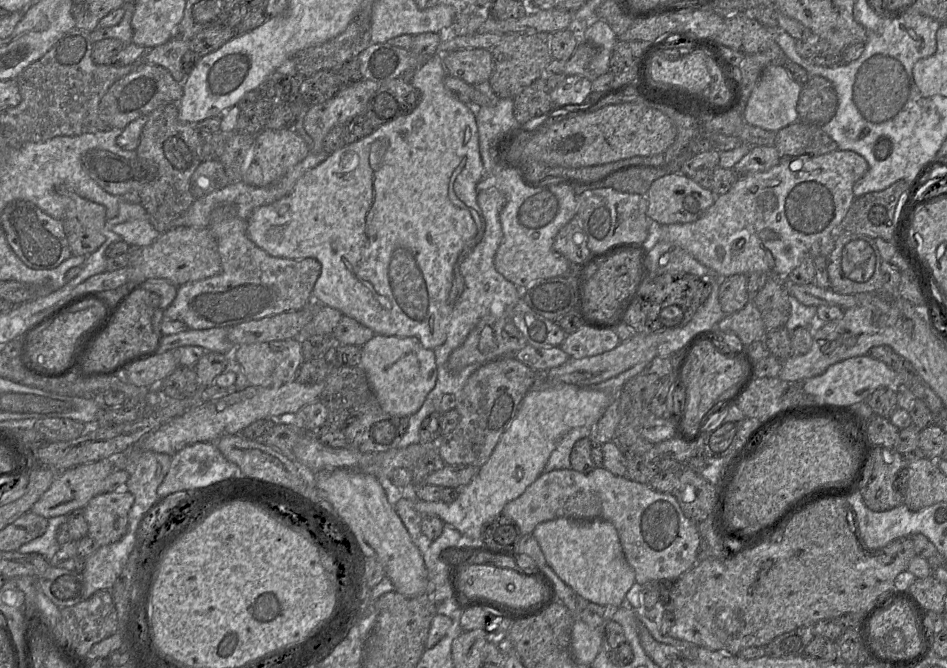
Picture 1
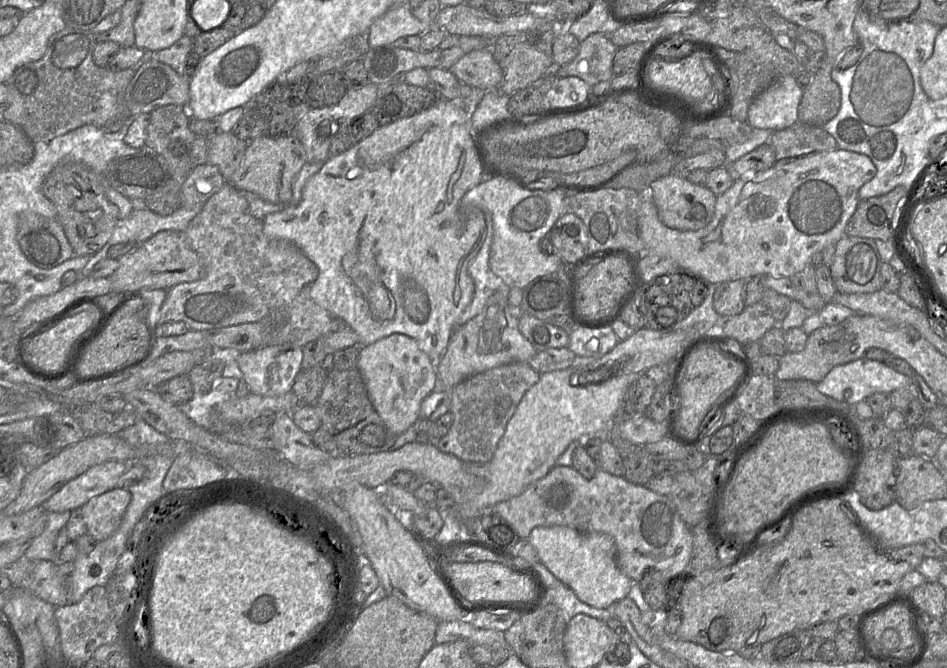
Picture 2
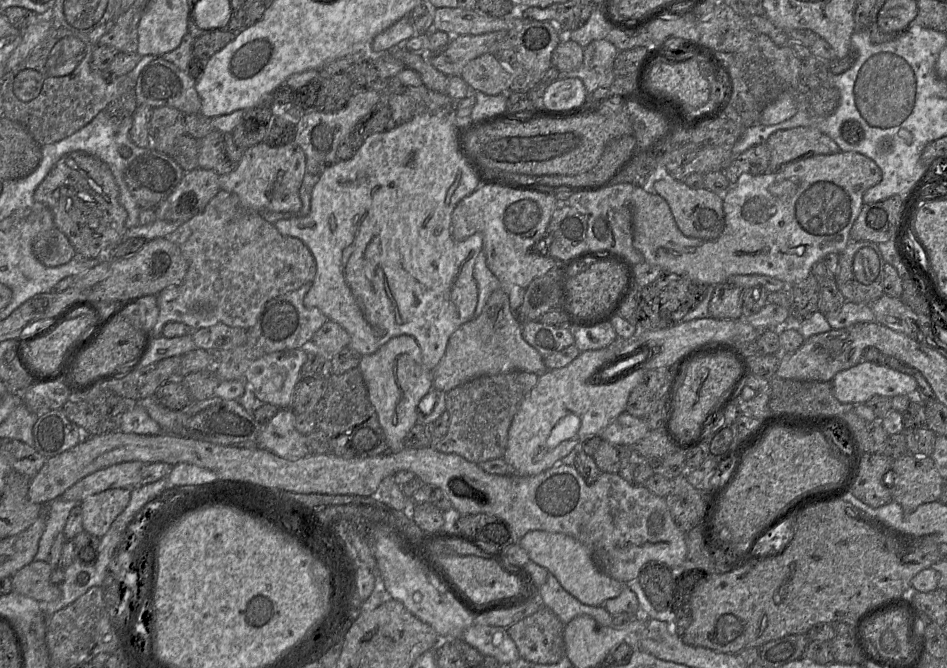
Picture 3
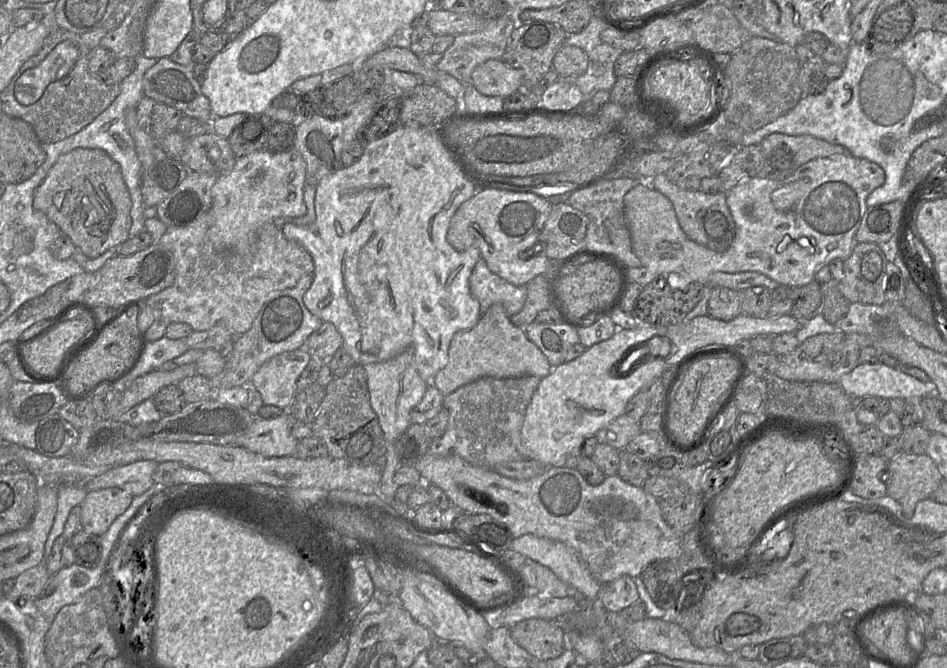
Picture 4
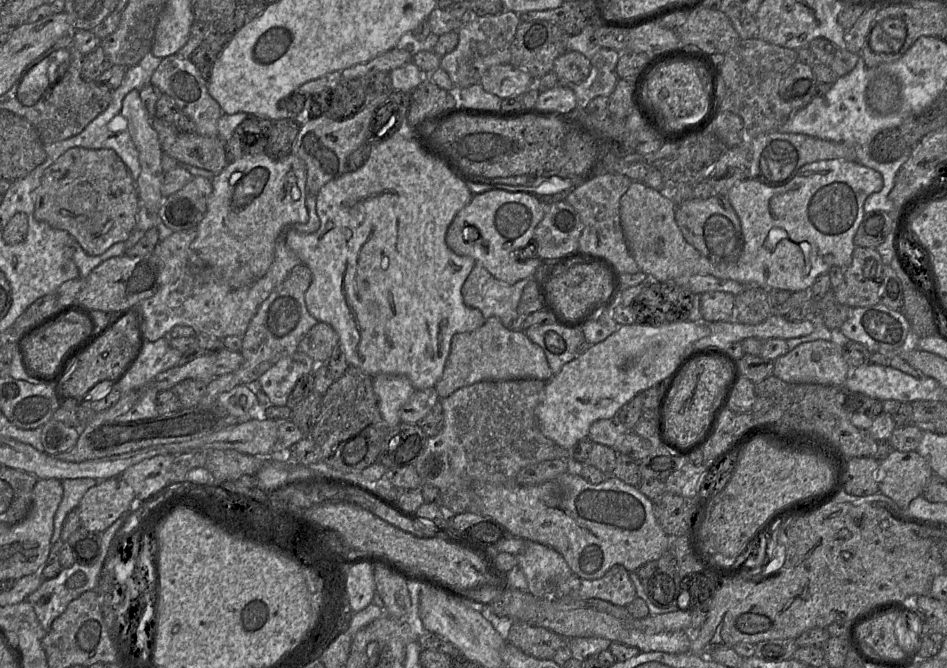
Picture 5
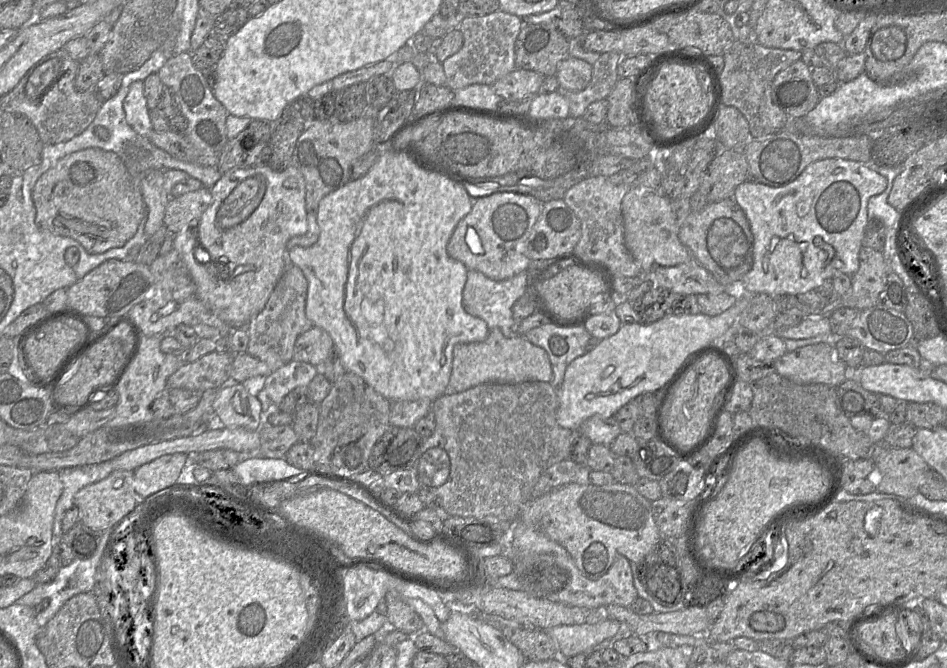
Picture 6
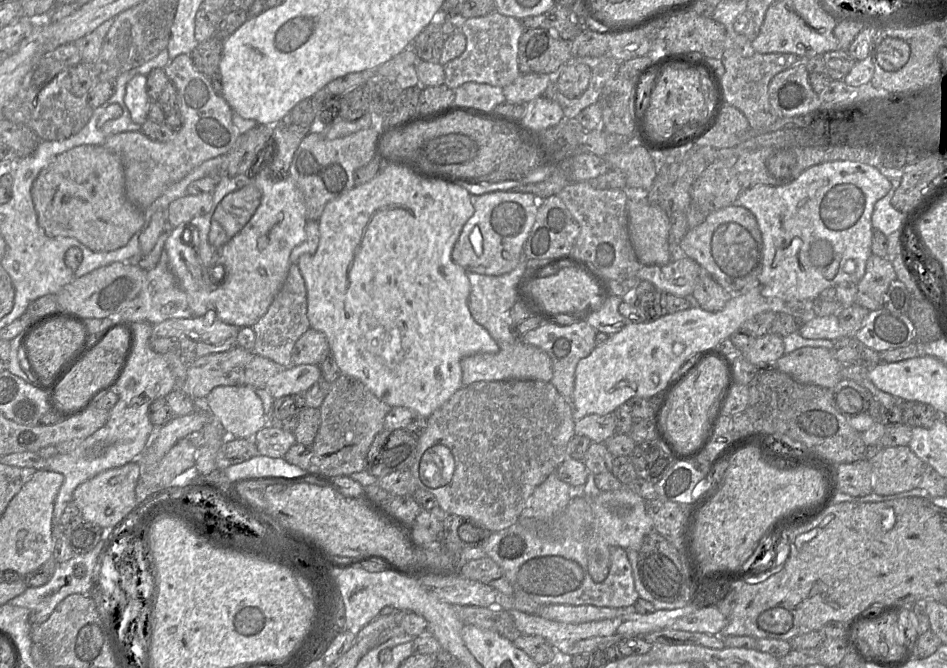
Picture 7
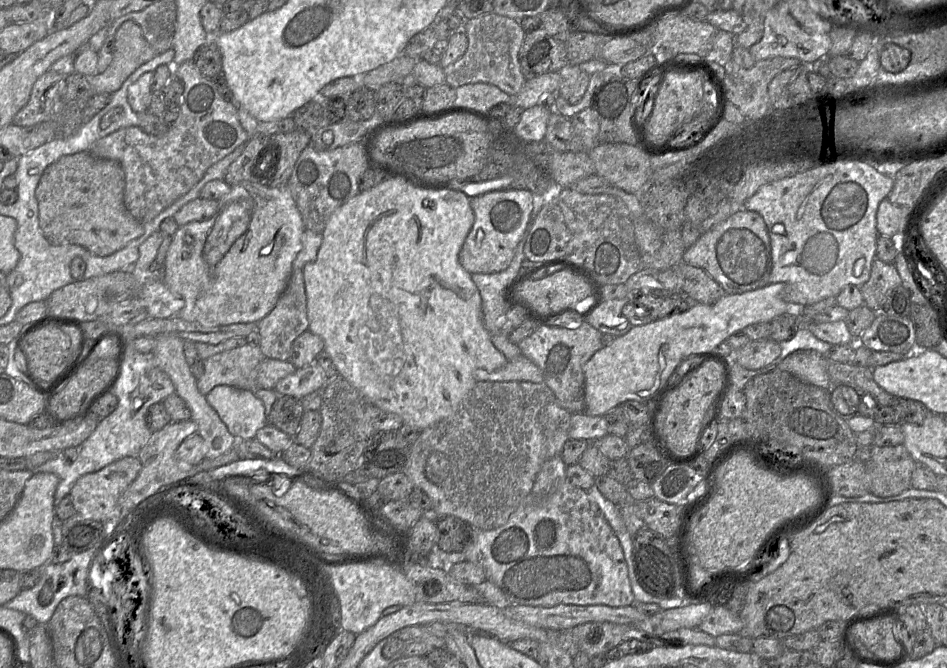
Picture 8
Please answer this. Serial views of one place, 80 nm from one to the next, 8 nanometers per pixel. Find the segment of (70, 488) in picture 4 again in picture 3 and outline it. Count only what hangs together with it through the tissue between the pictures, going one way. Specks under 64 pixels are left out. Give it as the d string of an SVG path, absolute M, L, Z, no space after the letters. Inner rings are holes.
M55 498L46 507L46 526L39 540L38 550L34 560L48 561L50 549L56 536L63 532L64 526L72 508L80 505L81 502Z

